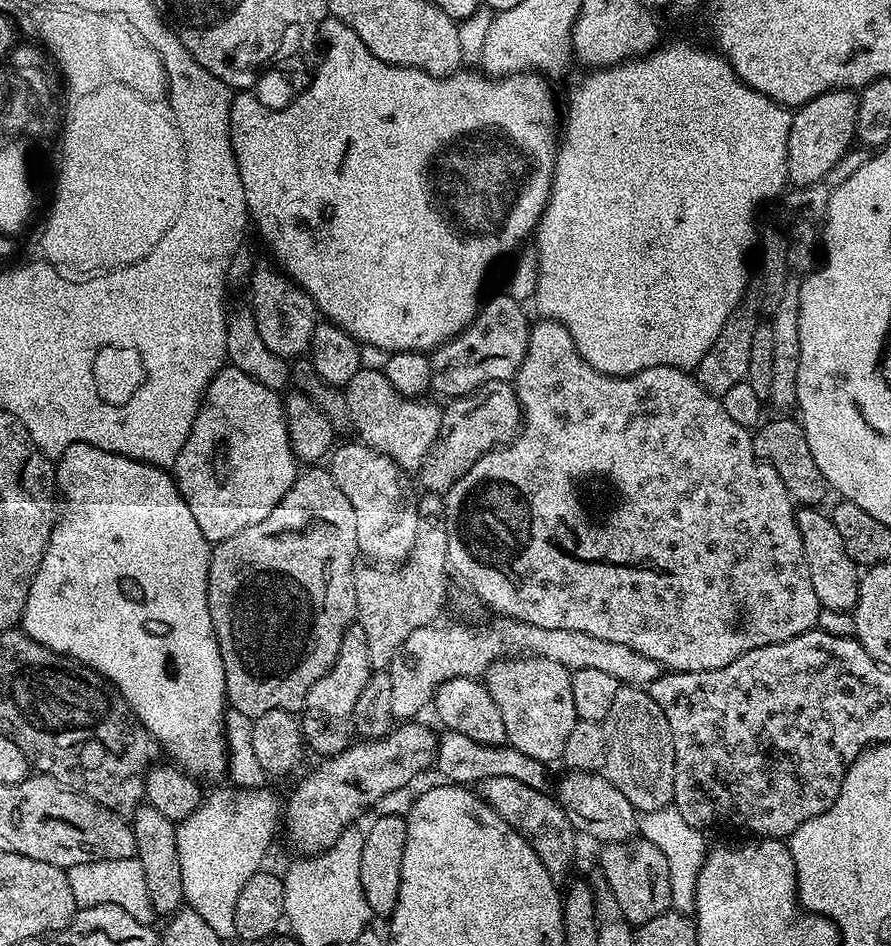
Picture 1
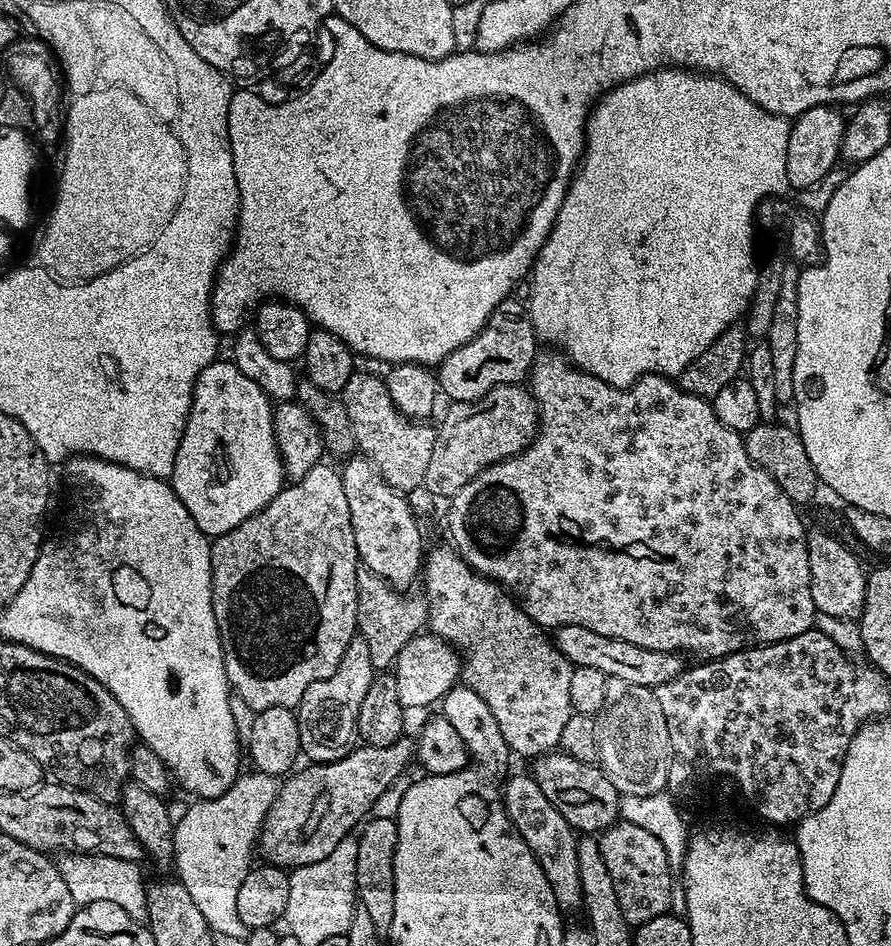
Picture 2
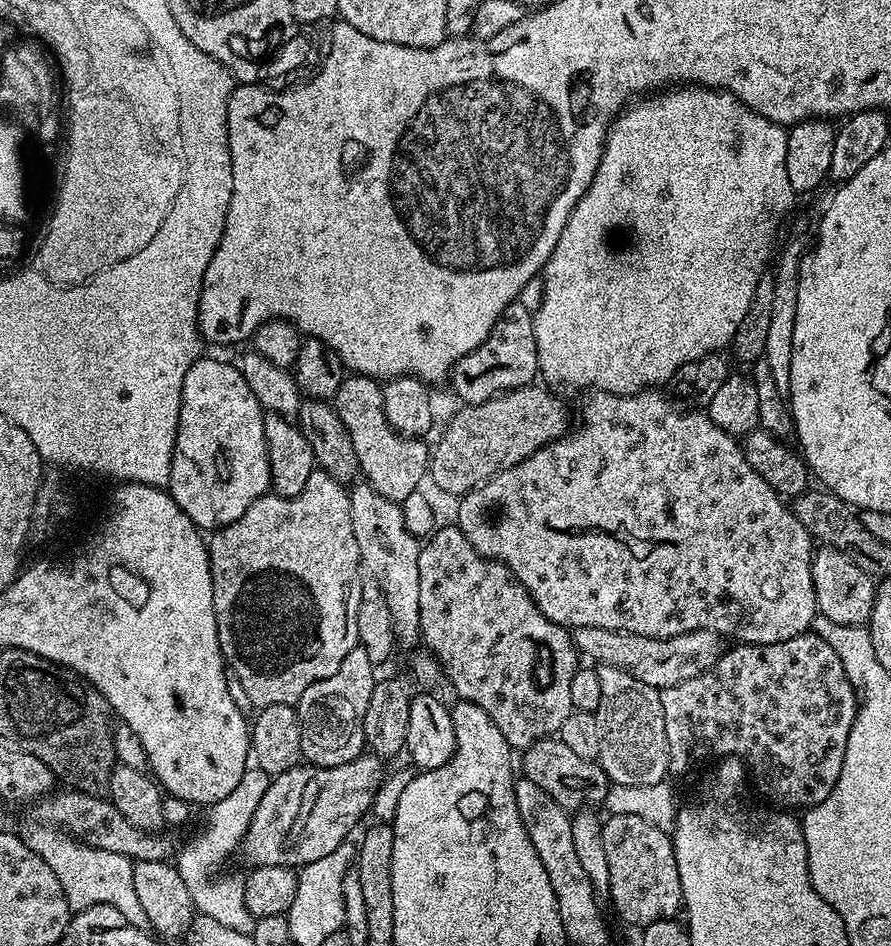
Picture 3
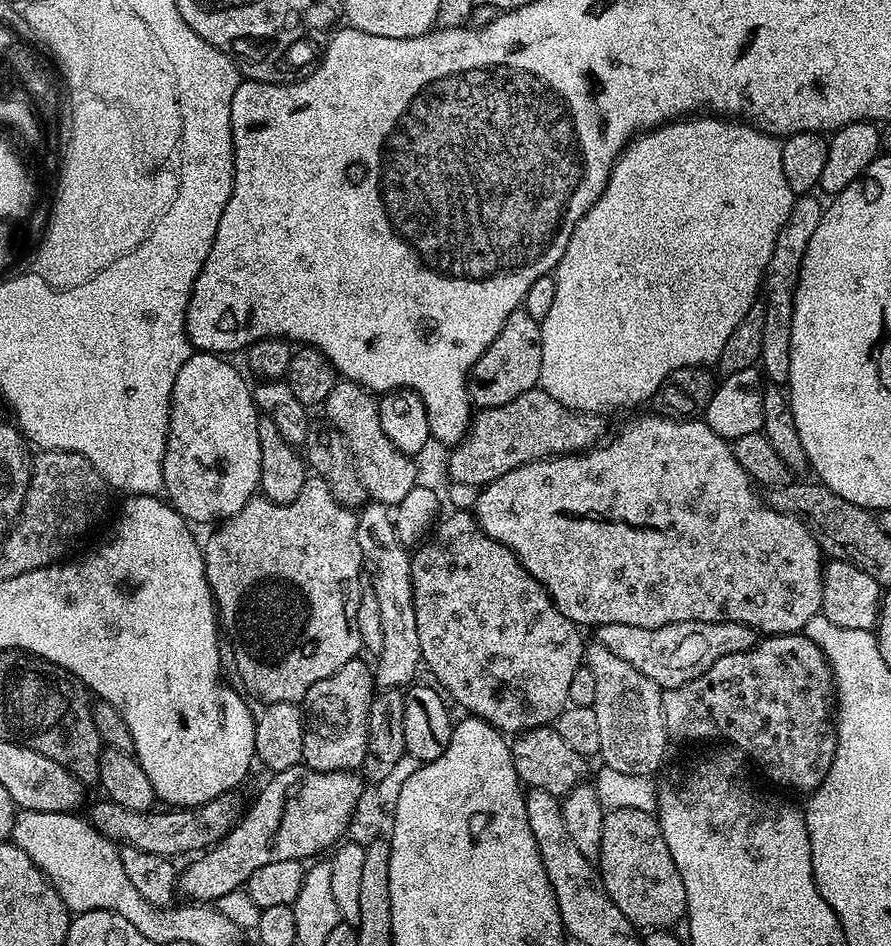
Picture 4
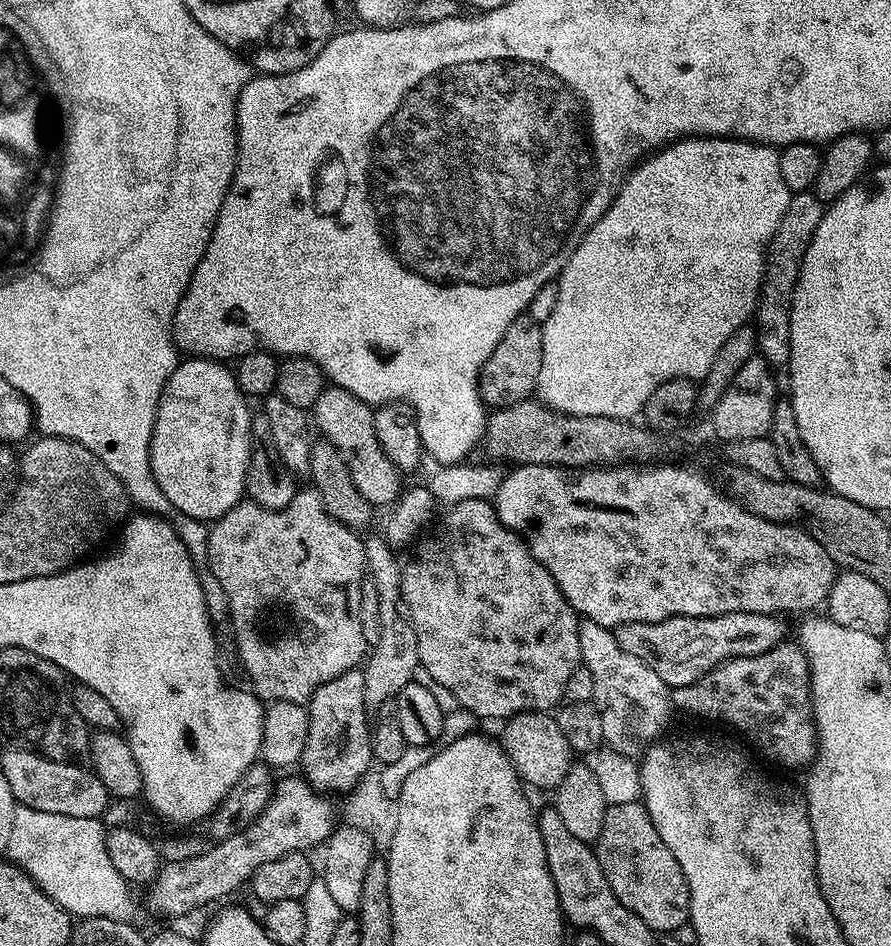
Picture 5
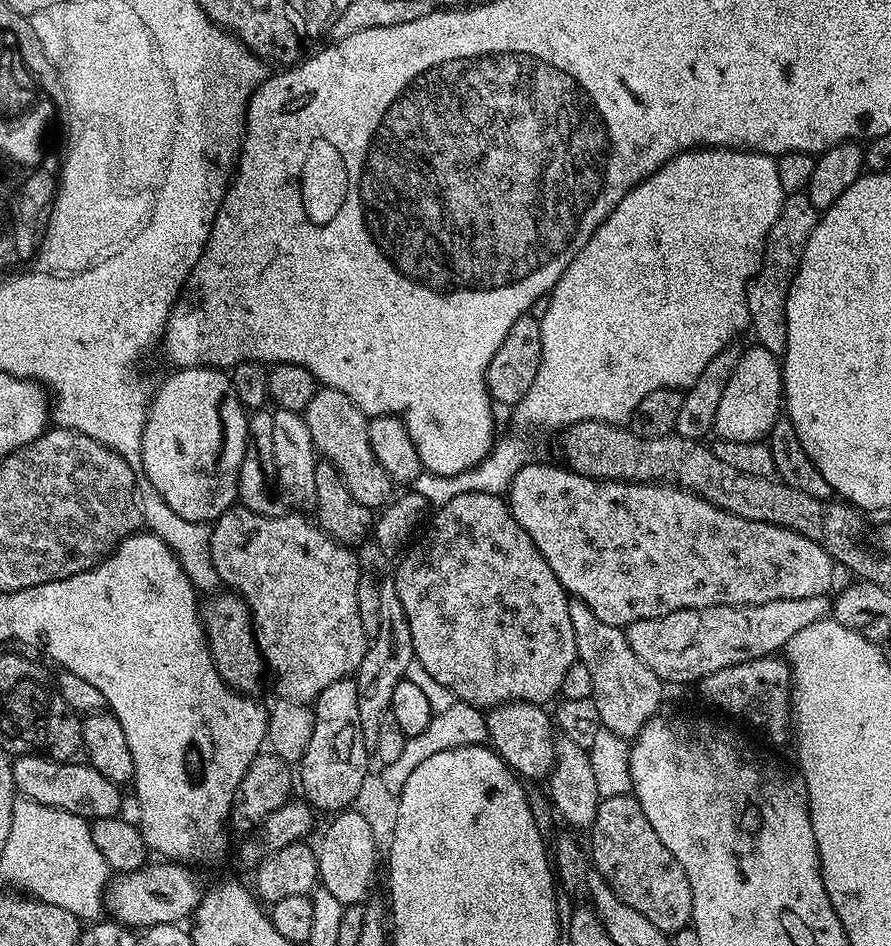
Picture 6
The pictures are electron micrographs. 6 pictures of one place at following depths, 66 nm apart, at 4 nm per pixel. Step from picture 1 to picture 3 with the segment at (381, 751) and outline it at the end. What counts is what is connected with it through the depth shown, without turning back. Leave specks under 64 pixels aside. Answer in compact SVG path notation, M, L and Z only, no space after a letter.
M362 754L358 758L354 758L349 764L342 766L330 766L329 768L317 768L316 765L307 762L301 762L296 767L286 770L282 774L271 777L269 789L266 794L262 794L262 802L258 802L258 810L254 810L254 818L248 827L248 833L244 835L244 841L240 844L239 855L244 855L244 860L248 866L252 868L261 868L262 866L286 866L287 868L301 869L305 864L310 862L318 862L318 858L326 858L326 854L331 854L333 850L338 850L338 846L342 846L349 839L348 835L356 828L356 823L363 818L364 815L373 811L376 803L376 795L379 786L386 777L386 764L378 756L371 754Z

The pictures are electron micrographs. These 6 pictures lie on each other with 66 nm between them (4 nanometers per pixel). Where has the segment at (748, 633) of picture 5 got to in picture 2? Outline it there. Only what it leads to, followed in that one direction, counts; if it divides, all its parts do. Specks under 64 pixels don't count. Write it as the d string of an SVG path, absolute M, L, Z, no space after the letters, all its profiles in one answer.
M564 626L555 629L554 643L575 667L593 667L608 677L622 678L625 682L634 682L634 686L646 686L653 690L662 686L662 682L670 682L686 667L683 655L662 650L646 650L646 646L634 646L634 642L607 638L604 634L597 634L584 626Z

